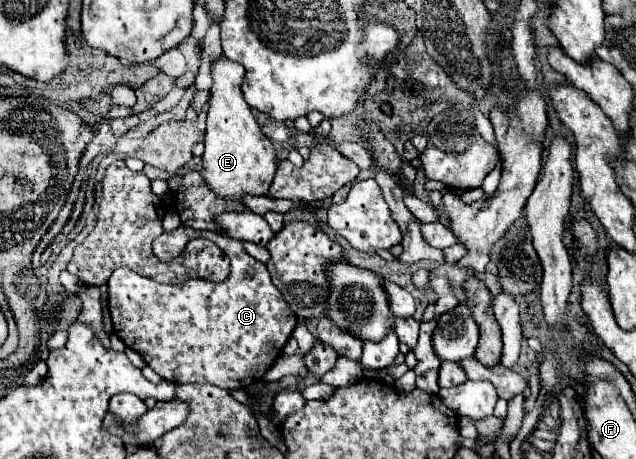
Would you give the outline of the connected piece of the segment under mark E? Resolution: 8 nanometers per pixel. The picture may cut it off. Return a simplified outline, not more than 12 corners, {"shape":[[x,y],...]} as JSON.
{"shape":[[210,66],[202,176],[264,196],[276,154],[242,98],[244,66]]}

